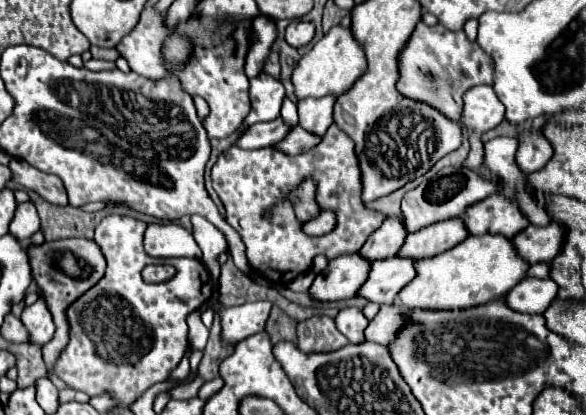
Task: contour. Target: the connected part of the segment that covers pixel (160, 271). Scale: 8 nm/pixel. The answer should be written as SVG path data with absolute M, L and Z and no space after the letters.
M148 265L142 270L141 275L146 283L160 283L170 279L174 275L174 269L170 265Z

